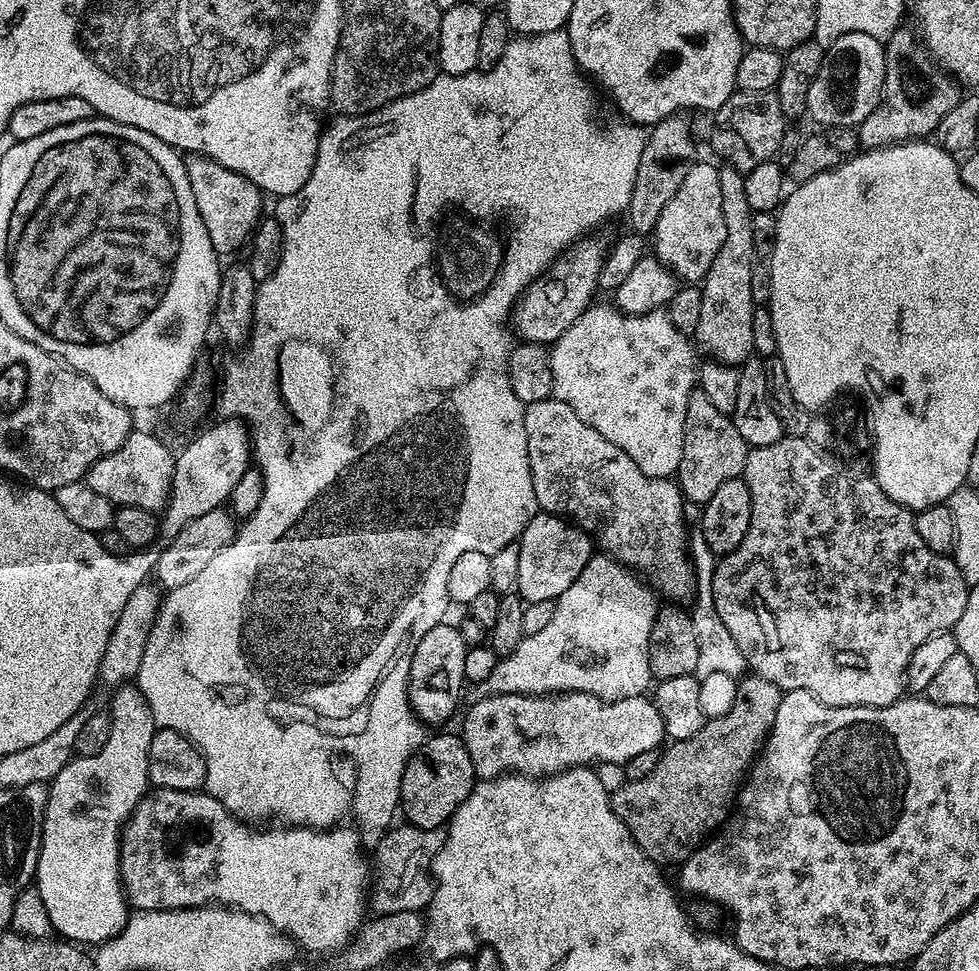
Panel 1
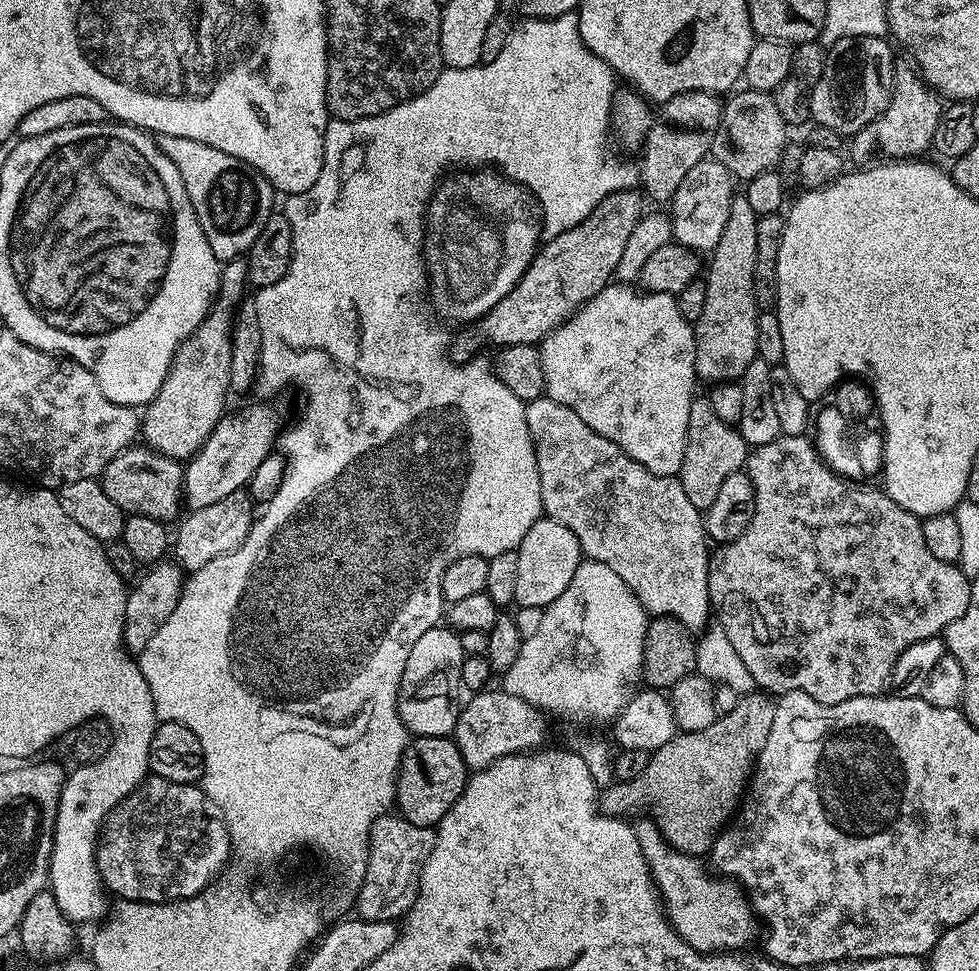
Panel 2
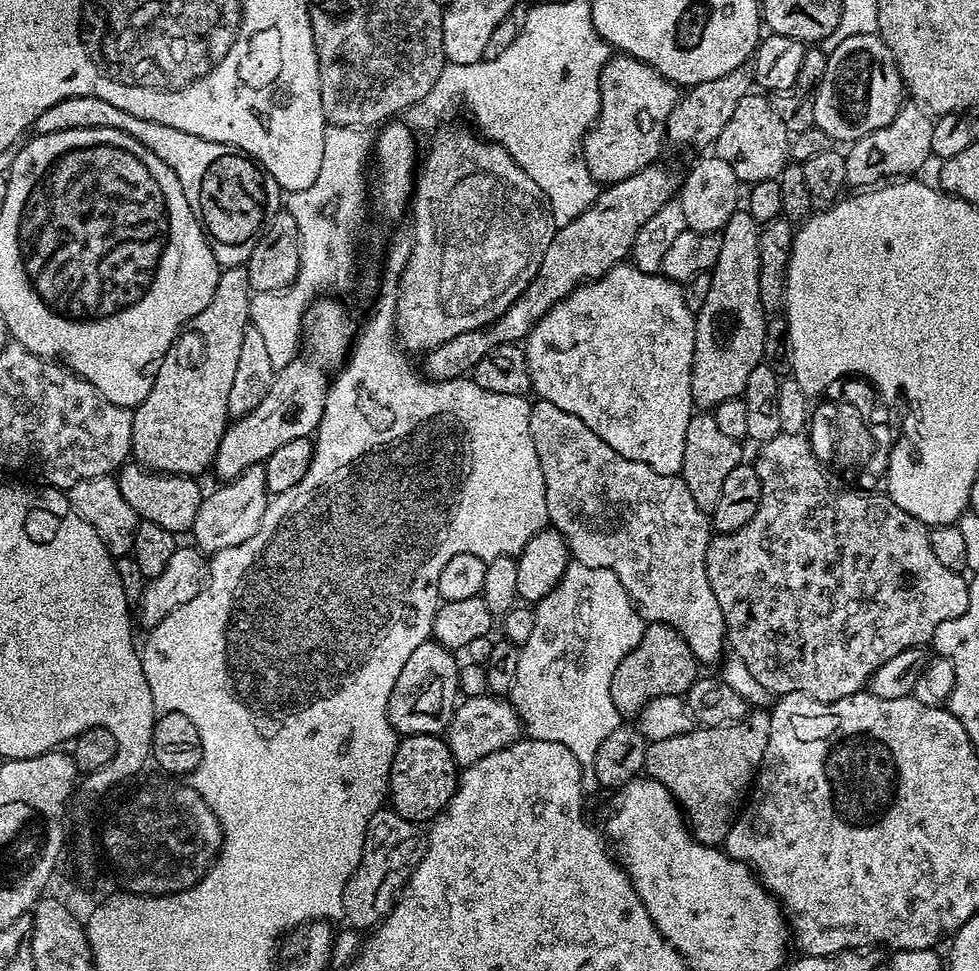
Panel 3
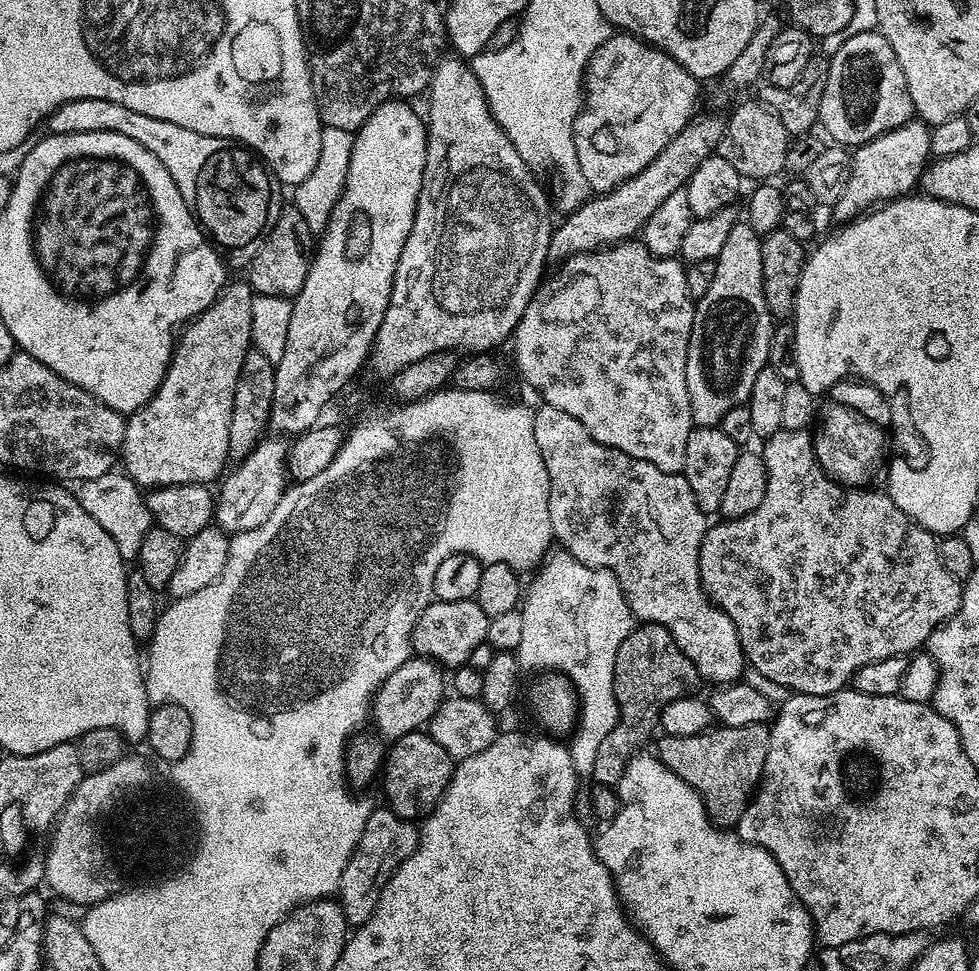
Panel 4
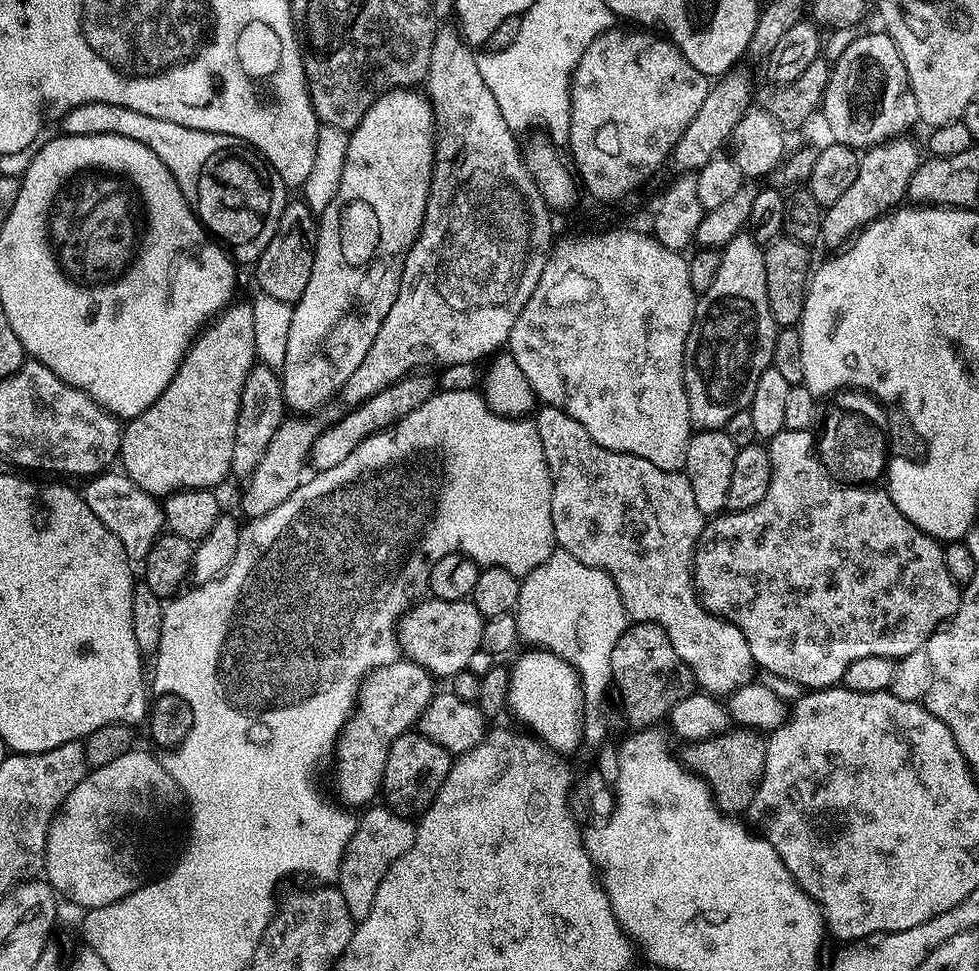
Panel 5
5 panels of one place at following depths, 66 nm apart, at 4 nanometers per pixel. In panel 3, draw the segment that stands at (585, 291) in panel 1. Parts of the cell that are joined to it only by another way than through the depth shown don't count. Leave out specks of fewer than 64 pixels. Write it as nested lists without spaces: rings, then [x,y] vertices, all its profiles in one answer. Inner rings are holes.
[[[657,162],[654,164],[648,164],[642,170],[638,170],[634,174],[630,174],[630,178],[626,178],[625,180],[620,180],[617,184],[609,184],[607,187],[603,189],[597,195],[596,201],[590,205],[586,211],[582,214],[578,214],[578,218],[574,218],[569,224],[561,224],[557,227],[556,233],[554,234],[554,238],[550,238],[550,246],[546,246],[546,254],[542,258],[542,266],[538,266],[538,274],[534,274],[534,278],[528,283],[526,286],[526,290],[521,294],[518,299],[512,303],[507,310],[499,316],[499,318],[494,321],[494,323],[489,324],[487,328],[479,328],[478,330],[474,330],[473,332],[467,332],[466,334],[458,334],[458,338],[450,338],[450,342],[442,342],[442,346],[438,346],[437,348],[430,349],[427,354],[423,357],[424,360],[424,368],[422,364],[422,372],[425,377],[429,380],[459,380],[461,378],[467,377],[469,373],[471,373],[472,368],[482,360],[482,358],[486,357],[486,354],[496,347],[500,347],[503,344],[517,344],[519,345],[521,341],[525,339],[528,335],[528,331],[534,327],[536,321],[542,319],[546,313],[548,313],[554,305],[559,300],[564,300],[567,296],[571,294],[574,289],[579,288],[580,285],[588,283],[589,280],[597,280],[599,276],[605,276],[609,270],[615,264],[623,264],[625,261],[629,259],[632,247],[634,246],[634,238],[638,234],[638,230],[642,230],[642,226],[646,226],[646,222],[650,222],[650,218],[654,218],[654,214],[658,214],[658,210],[662,210],[662,206],[666,206],[668,201],[673,199],[679,193],[680,185],[682,183],[681,173],[676,173],[674,169],[667,168],[663,162]]]

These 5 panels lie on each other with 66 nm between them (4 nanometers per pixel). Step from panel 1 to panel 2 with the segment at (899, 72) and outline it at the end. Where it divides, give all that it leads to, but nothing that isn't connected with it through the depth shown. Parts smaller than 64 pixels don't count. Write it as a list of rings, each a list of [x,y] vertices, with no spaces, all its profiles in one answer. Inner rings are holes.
[[[897,63],[893,67],[892,98],[884,113],[851,137],[850,148],[852,144],[852,156],[857,165],[867,165],[873,158],[884,162],[920,158],[925,155],[924,151],[927,153],[931,149],[934,130],[938,130],[940,121],[942,97],[925,82],[915,63],[907,63]]]

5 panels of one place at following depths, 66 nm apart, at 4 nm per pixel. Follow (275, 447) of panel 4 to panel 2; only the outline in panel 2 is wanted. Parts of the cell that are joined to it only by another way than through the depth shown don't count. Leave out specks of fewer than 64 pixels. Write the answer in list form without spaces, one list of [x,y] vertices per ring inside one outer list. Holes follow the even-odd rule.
[[[238,491],[222,498],[222,502],[214,502],[214,506],[191,509],[187,513],[189,516],[185,515],[179,521],[180,529],[174,532],[175,563],[185,573],[191,574],[206,566],[212,559],[235,551],[247,538],[253,526],[252,507],[254,507],[253,501],[243,491]]]

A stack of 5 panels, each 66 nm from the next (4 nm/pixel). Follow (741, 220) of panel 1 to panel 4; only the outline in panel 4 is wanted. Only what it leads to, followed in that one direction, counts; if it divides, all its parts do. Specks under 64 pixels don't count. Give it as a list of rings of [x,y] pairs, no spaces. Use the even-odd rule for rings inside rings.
[[[738,222],[716,255],[714,282],[710,282],[710,290],[706,290],[704,297],[695,301],[694,326],[690,334],[690,346],[686,350],[686,390],[690,394],[690,410],[695,427],[711,428],[719,425],[720,419],[730,410],[747,404],[758,374],[768,367],[774,321],[762,290],[761,239],[748,223]]]

